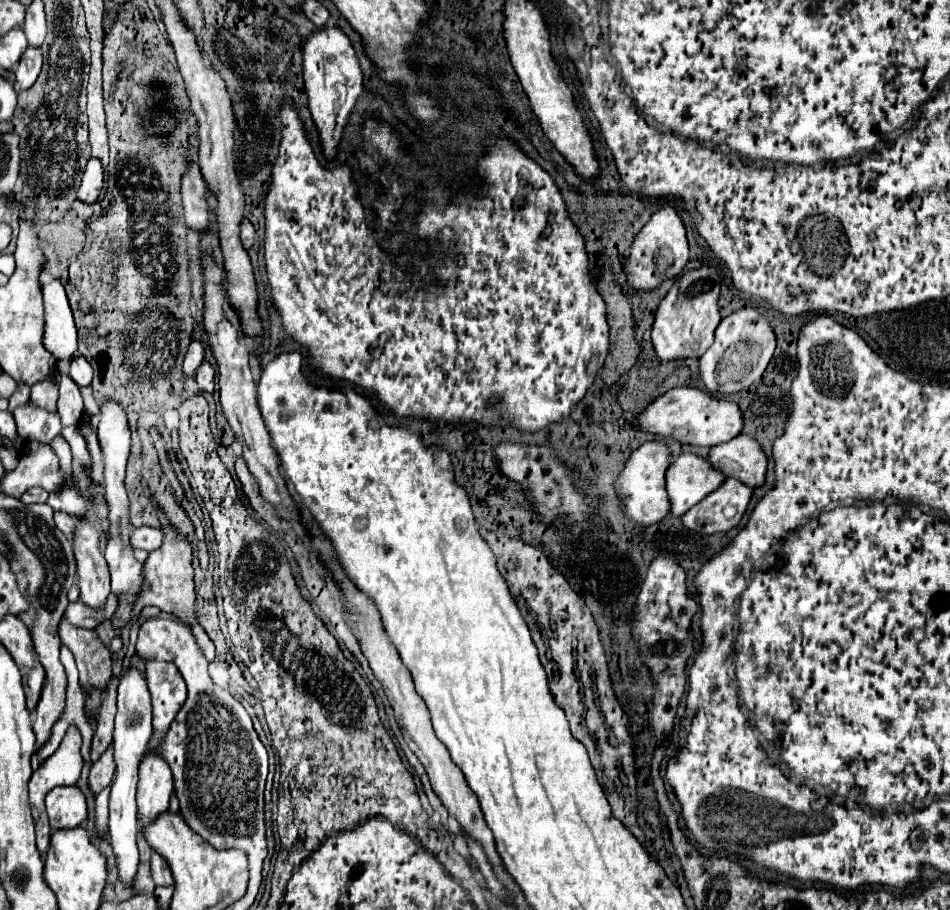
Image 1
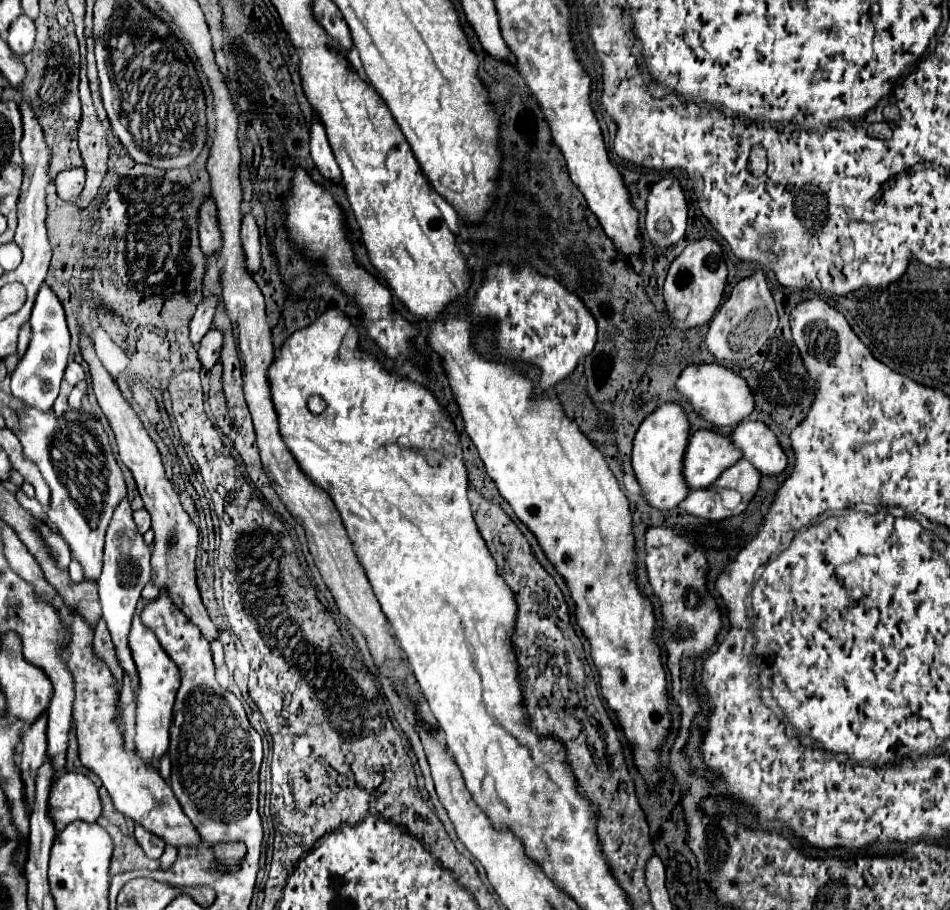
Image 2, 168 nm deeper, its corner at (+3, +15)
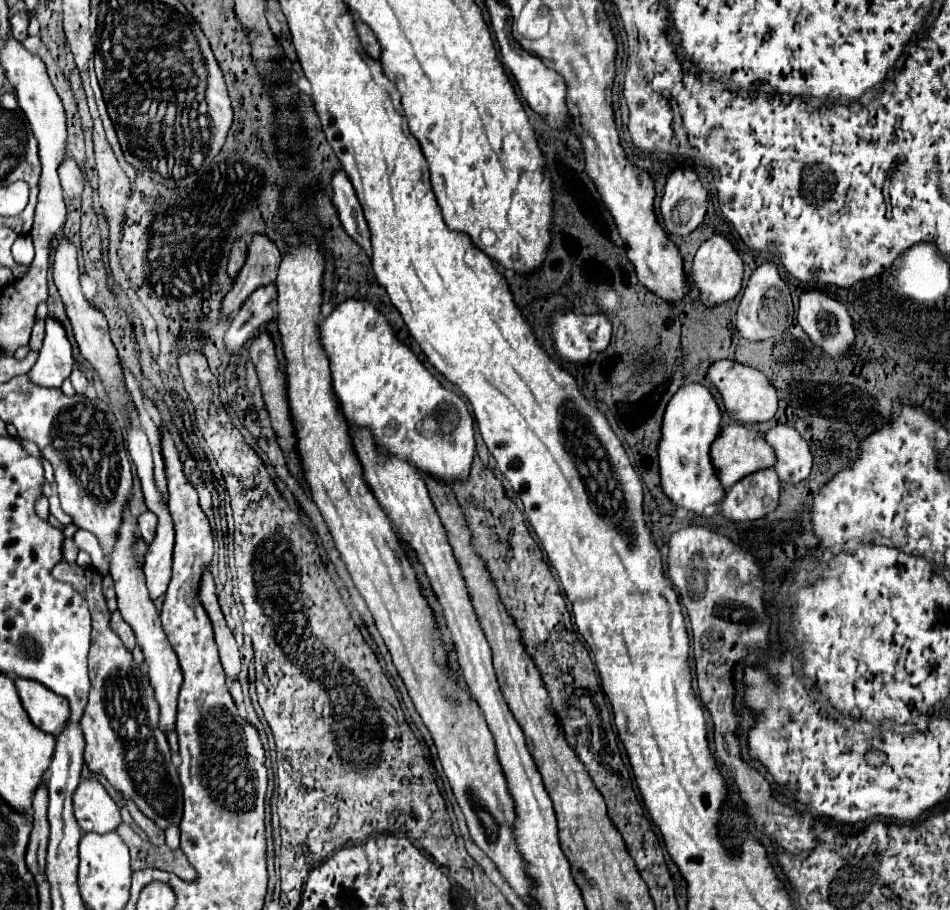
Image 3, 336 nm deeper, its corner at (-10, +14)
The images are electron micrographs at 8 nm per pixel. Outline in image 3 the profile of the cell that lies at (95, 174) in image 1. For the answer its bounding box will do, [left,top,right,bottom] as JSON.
[58,160,84,198]

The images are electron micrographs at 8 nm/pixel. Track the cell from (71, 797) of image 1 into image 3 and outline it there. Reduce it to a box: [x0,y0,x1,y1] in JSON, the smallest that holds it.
[74,778,120,834]

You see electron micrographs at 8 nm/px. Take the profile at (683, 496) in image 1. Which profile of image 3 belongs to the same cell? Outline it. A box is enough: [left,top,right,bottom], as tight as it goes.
[710,424,776,490]

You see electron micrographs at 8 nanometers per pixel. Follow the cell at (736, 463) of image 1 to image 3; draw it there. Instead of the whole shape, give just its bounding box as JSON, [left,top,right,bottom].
[764,424,812,484]

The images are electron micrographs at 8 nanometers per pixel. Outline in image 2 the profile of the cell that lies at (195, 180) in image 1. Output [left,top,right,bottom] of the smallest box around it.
[199,199,223,257]

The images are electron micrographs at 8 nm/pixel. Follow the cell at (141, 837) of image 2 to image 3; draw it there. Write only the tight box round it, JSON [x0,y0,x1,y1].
[128,800,166,846]

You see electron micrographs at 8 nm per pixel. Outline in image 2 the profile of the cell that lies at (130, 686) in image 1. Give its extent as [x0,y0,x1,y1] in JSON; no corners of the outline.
[97,501,151,681]

